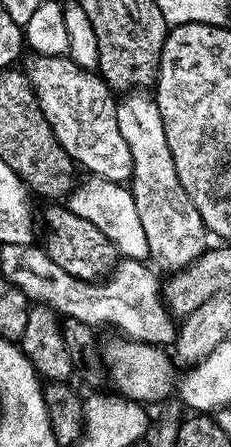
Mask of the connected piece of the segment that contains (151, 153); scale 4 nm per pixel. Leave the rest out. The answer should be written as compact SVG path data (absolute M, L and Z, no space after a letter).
M134 90L123 95L117 101L116 122L132 154L132 191L136 202L136 214L140 214L144 235L148 238L149 259L155 260L153 263L159 269L167 268L167 273L173 274L187 268L206 251L208 229L200 216L200 210L196 210L192 198L188 198L184 186L180 184L176 162L166 141L164 122L160 118L157 99L153 95L146 95L150 94L142 90Z

